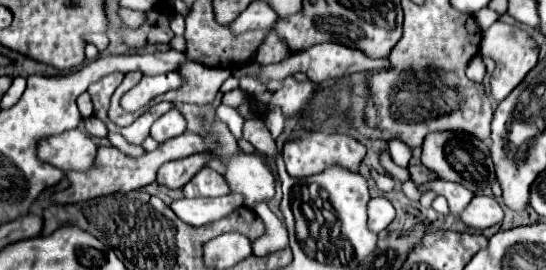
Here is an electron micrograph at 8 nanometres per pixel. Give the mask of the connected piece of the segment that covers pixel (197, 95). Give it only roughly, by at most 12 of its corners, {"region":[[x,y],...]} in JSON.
{"region":[[186,62],[180,72],[186,84],[170,102],[210,104],[226,68]]}

